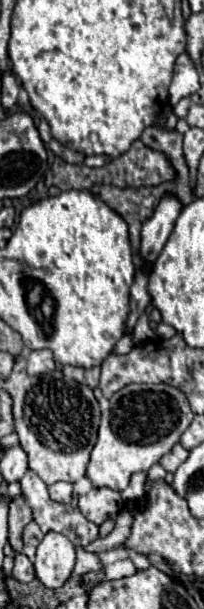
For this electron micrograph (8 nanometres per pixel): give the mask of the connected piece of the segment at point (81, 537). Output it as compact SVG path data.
M32 471L22 477L22 495L26 497L42 533L62 533L76 547L86 547L90 541L98 539L98 525L86 521L84 515L74 511L74 507L52 501L48 497L46 483L38 475L32 475Z

